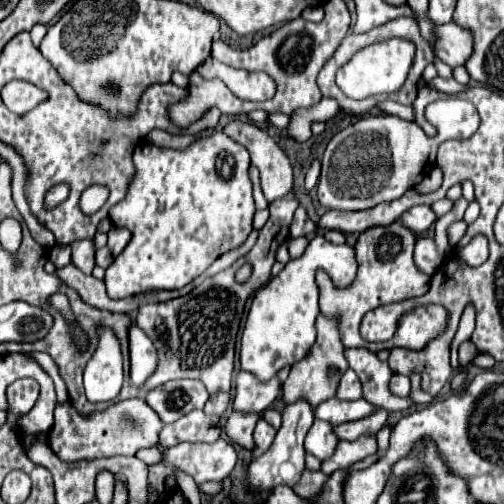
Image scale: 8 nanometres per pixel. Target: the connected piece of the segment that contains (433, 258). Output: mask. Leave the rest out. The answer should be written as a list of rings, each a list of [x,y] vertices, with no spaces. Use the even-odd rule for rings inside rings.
[[[420,237],[416,241],[414,261],[416,261],[416,267],[426,275],[434,275],[438,271],[442,263],[442,255],[438,253],[438,247],[432,237]]]

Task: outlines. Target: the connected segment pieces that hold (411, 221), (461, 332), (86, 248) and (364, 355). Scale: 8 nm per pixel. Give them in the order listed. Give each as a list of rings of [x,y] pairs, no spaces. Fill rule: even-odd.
[[[416,205],[410,211],[406,211],[400,219],[414,233],[424,233],[436,221],[436,215],[434,215],[434,211],[428,205]]]
[[[472,305],[466,306],[461,316],[456,335],[451,344],[450,363],[453,369],[459,367],[458,347],[460,343],[469,340],[475,329],[476,311]]]
[[[84,239],[84,241],[74,241],[72,245],[72,263],[86,275],[92,273],[94,269],[94,239]]]
[[[358,347],[358,349],[346,349],[344,355],[350,363],[350,369],[354,369],[354,373],[362,383],[362,399],[386,411],[402,411],[412,405],[409,397],[403,399],[390,393],[388,383],[392,371],[386,361],[380,361],[376,357],[376,353]]]

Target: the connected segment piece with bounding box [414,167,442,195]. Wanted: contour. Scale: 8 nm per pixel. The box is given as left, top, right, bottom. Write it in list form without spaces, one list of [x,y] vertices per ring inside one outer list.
[[[434,167],[428,177],[424,177],[418,185],[414,185],[414,189],[424,195],[424,193],[434,193],[436,189],[440,189],[440,185],[442,185],[442,171],[438,171],[438,167]]]

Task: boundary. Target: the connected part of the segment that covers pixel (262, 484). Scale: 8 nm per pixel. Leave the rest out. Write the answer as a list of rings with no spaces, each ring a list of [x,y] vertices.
[[[298,399],[296,403],[290,403],[282,411],[282,425],[278,429],[278,435],[268,451],[264,451],[258,459],[254,459],[248,467],[248,479],[252,489],[256,491],[270,491],[278,485],[294,485],[298,483],[298,475],[304,467],[304,437],[308,429],[314,423],[314,411],[308,405],[308,401]]]

